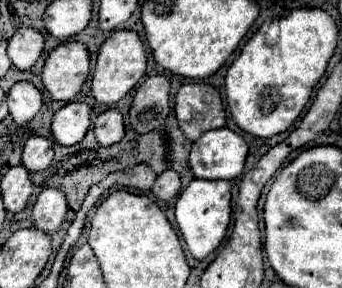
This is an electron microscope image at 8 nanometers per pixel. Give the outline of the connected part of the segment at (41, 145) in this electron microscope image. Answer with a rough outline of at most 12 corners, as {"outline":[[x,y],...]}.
{"outline":[[31,135],[23,165],[31,173],[47,169],[53,159],[51,137]]}

